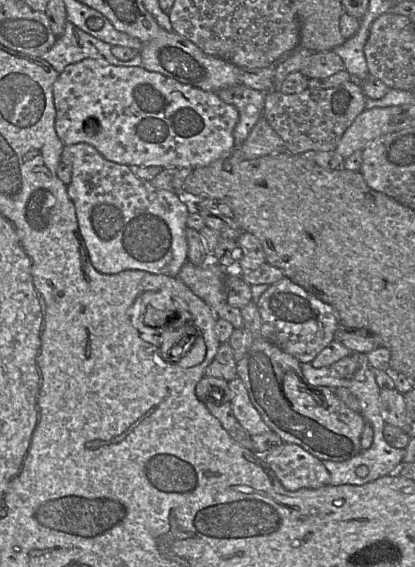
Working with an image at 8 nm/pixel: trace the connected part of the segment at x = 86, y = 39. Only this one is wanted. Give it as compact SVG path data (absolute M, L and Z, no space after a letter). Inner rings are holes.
M67 21L64 32L57 37L52 48L41 58L48 62L59 74L70 64L84 59L95 59L113 66L141 66L140 51L127 61L117 59L111 52L112 45L103 42Z

